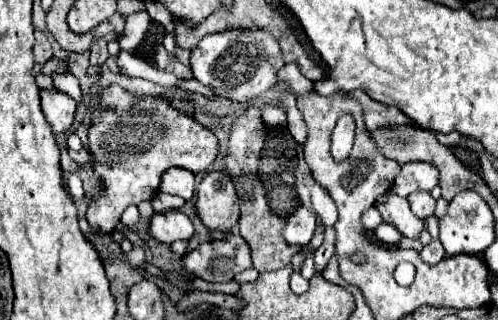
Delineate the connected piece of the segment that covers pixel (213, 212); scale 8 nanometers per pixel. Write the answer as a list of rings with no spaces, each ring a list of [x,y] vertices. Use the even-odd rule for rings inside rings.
[[[208,172],[198,186],[196,212],[208,230],[230,232],[238,218],[238,194],[228,172]]]

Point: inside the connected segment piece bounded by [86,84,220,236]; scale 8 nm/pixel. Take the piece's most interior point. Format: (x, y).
(133, 140)

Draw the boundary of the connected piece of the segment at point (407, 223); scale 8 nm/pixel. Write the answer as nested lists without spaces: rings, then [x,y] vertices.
[[[386,192],[386,196],[378,200],[376,208],[382,214],[384,222],[396,226],[404,238],[420,238],[420,232],[426,228],[426,220],[414,216],[408,200],[400,198],[394,192]]]

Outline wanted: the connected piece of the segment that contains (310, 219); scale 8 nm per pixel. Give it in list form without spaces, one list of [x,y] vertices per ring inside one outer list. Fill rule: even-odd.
[[[300,206],[296,210],[294,216],[290,216],[286,220],[286,228],[284,228],[284,238],[290,244],[308,244],[312,234],[316,228],[316,214],[312,214],[308,208]]]

